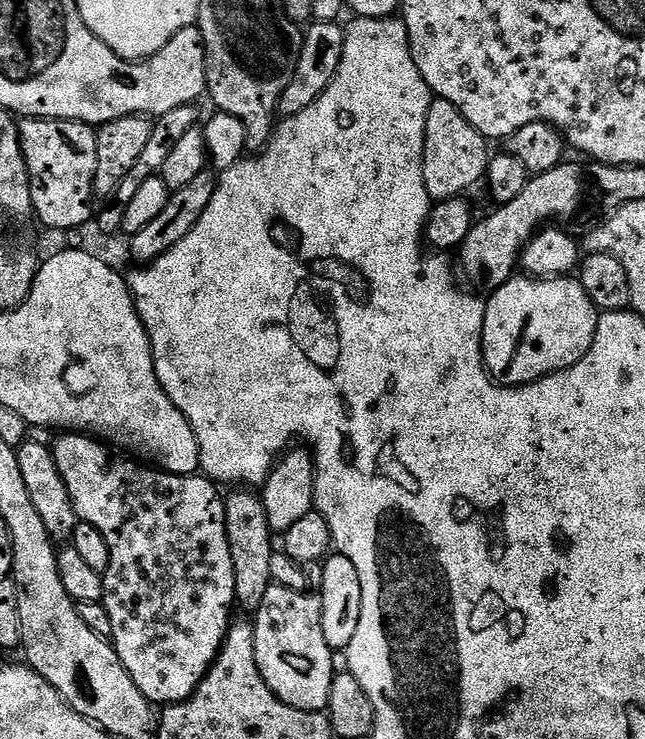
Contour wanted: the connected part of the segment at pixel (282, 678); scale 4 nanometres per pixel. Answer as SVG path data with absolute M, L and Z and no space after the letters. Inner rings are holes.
M273 584L270 590L266 590L266 598L254 614L254 627L256 661L266 686L270 686L270 690L279 700L286 702L286 706L294 706L307 712L324 712L328 707L334 675L334 667L332 668L334 650L326 642L326 634L322 634L322 602L319 595L311 591L299 592L284 588L281 584Z

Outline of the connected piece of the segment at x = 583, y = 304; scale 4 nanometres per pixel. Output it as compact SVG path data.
M516 274L491 295L484 305L482 346L484 366L497 384L517 388L519 384L566 370L586 358L601 313L579 279L571 275L533 278Z

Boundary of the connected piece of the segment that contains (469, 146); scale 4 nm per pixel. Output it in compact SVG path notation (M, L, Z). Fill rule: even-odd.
M439 98L433 99L430 110L426 114L426 134L424 135L424 161L422 162L422 178L429 196L433 201L464 196L467 188L483 181L488 174L490 159L489 141L485 140L466 118L450 102Z

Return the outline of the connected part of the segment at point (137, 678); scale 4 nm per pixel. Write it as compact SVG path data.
M60 434L56 444L51 445L54 462L58 462L58 474L66 482L66 490L70 490L70 502L74 502L77 517L83 523L102 530L102 538L106 538L106 546L110 546L110 566L104 571L104 598L106 614L110 614L110 626L114 626L111 643L114 645L122 666L134 678L134 686L142 690L148 703L153 706L180 704L192 699L198 690L202 678L210 670L210 666L220 653L220 647L233 623L232 608L236 604L234 594L234 558L230 558L230 538L226 538L226 510L221 489L203 474L194 476L179 476L169 472L161 472L155 466L137 462L119 451L113 450L107 443L101 442L87 434Z

